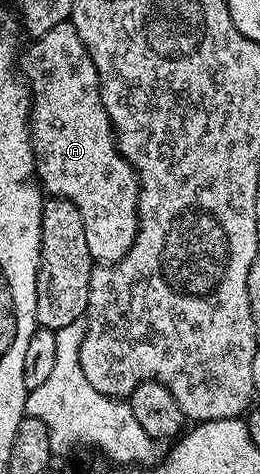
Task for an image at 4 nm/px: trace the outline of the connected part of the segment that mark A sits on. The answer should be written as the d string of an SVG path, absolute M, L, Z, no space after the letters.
M69 21L49 29L49 33L30 45L21 55L21 75L33 96L29 126L36 176L48 196L68 199L77 205L92 260L99 265L121 261L139 232L139 177L115 144L111 118L101 101L97 69L81 37L77 37L77 29Z

